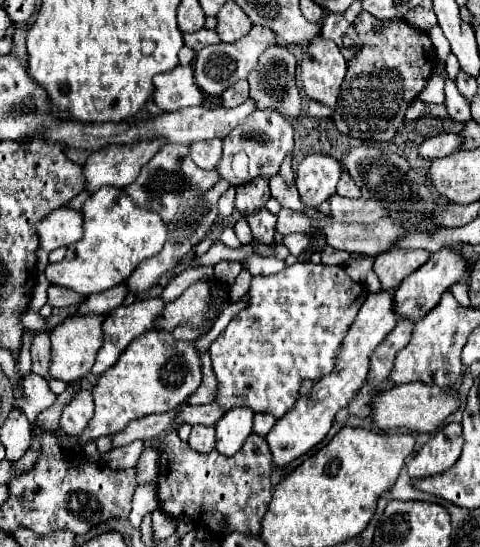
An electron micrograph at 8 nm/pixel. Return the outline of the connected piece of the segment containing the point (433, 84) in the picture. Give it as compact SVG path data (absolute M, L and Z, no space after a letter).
M445 73L433 75L433 79L429 79L427 87L421 91L419 99L425 103L443 103L445 101Z

